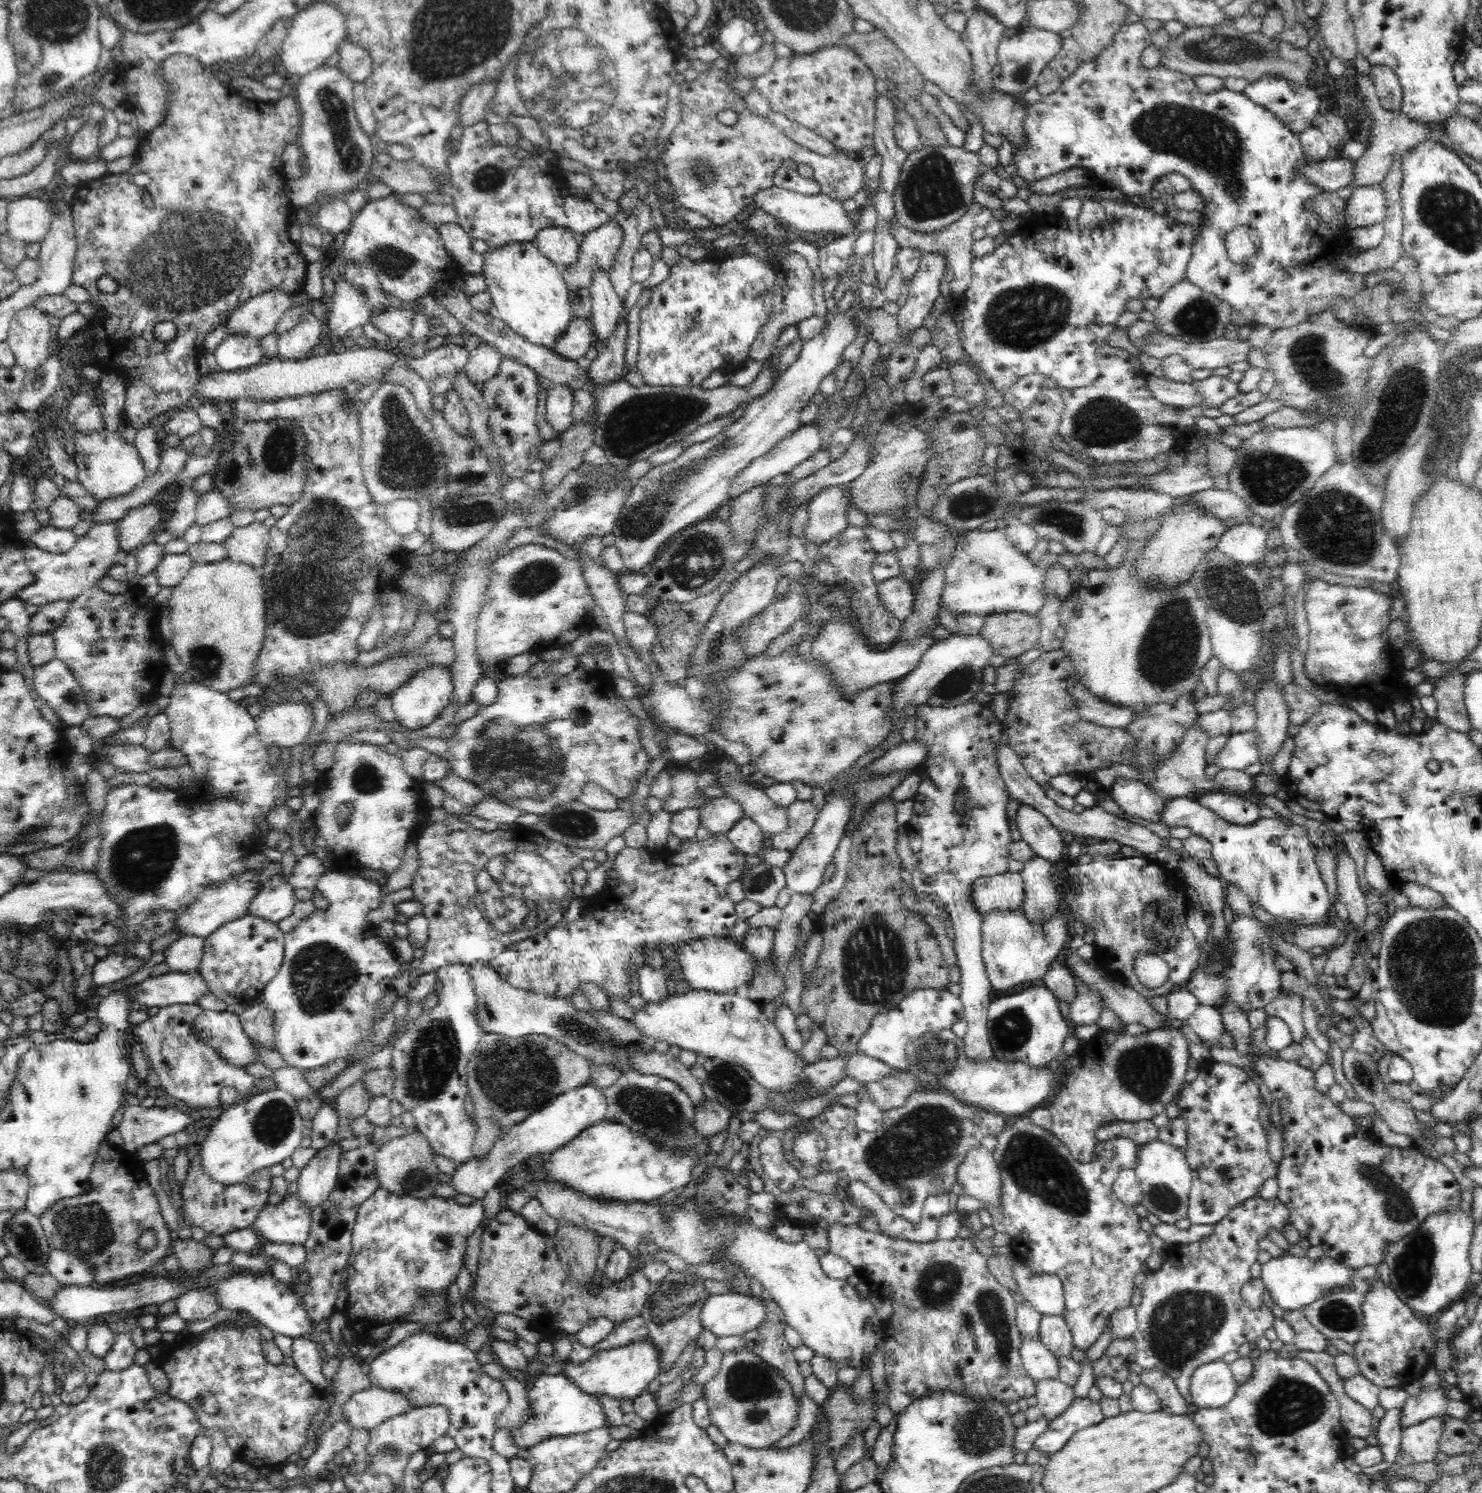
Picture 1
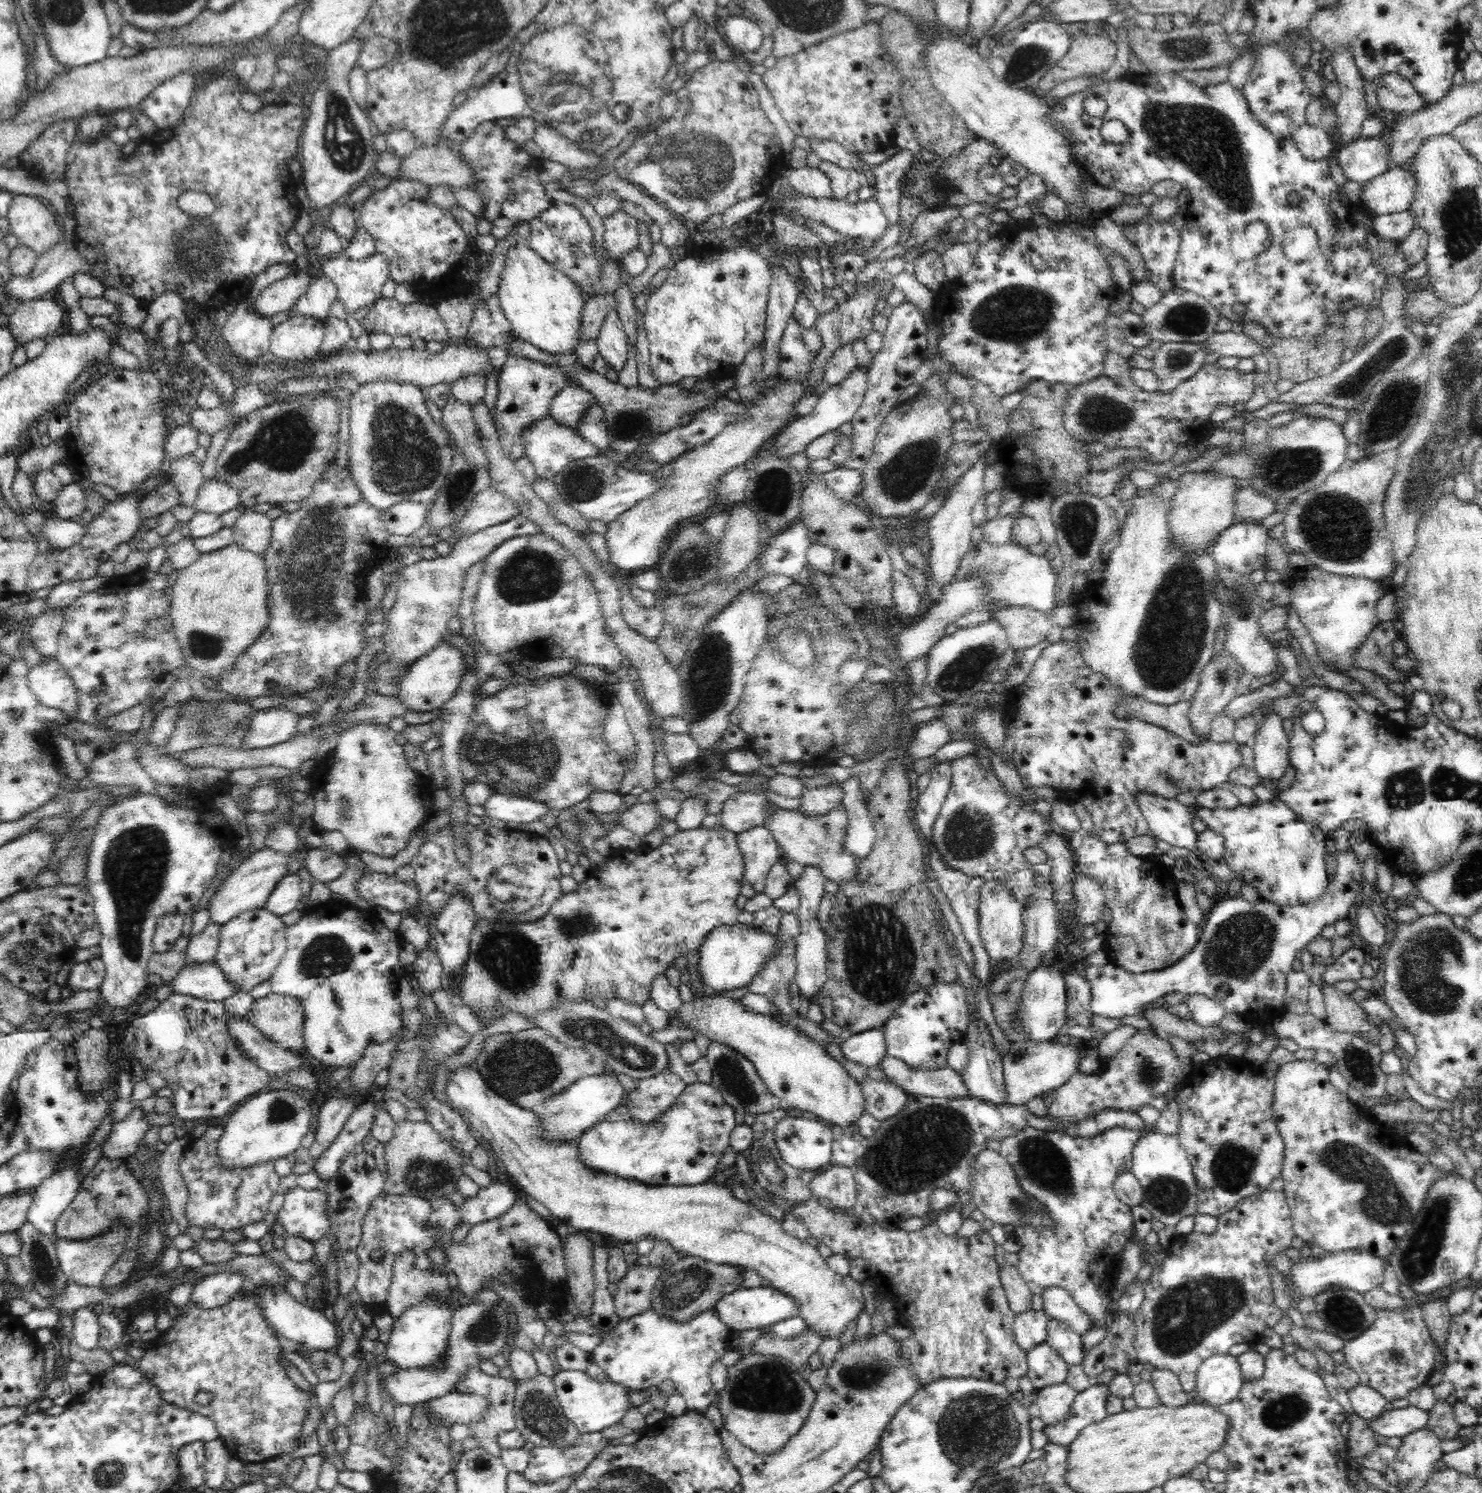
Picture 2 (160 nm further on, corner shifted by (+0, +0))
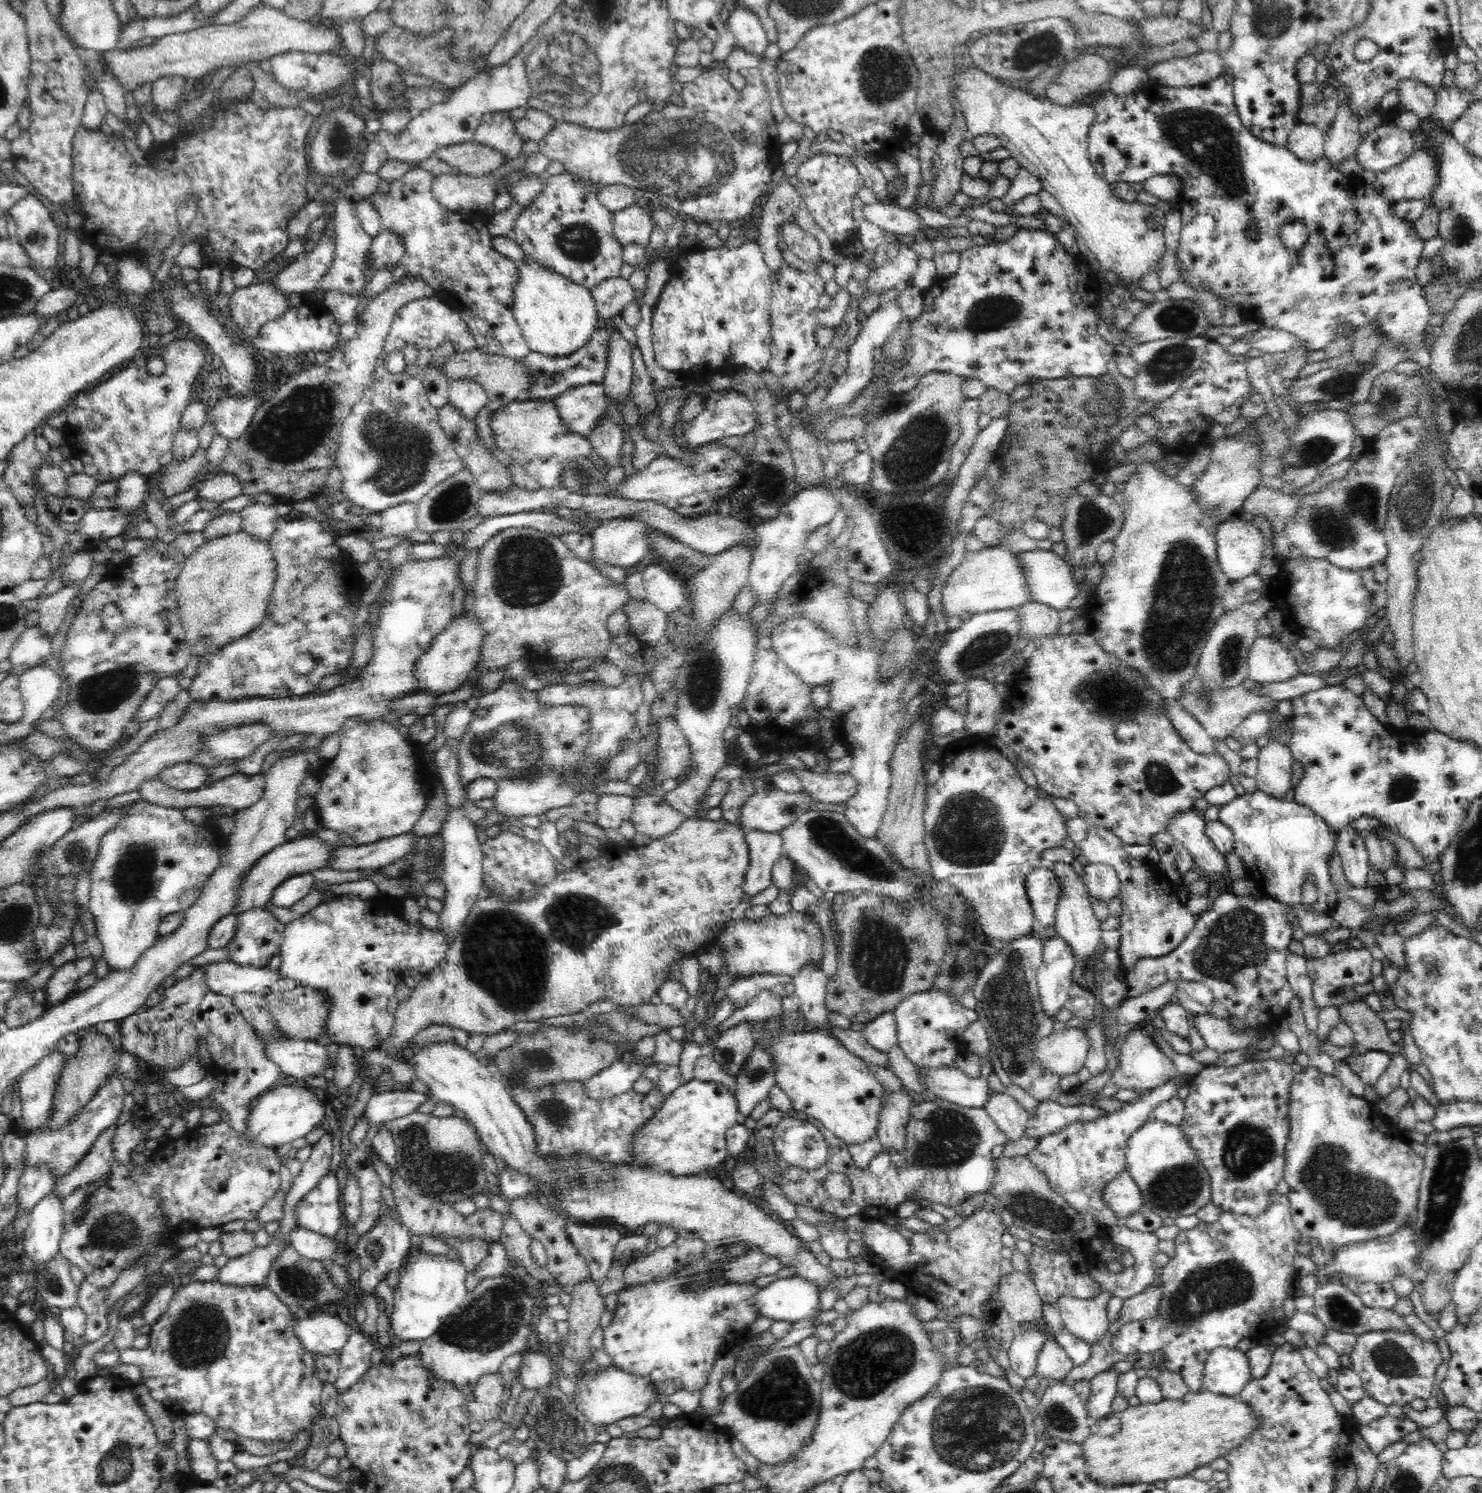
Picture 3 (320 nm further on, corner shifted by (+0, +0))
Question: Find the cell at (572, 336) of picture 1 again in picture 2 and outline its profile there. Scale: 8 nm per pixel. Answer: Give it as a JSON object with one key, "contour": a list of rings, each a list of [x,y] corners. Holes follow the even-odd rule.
{"contour":[[[612,292],[590,296],[582,309],[582,322],[580,322],[580,332],[578,332],[580,343],[590,338],[596,339],[606,318],[606,312],[617,310],[618,306],[615,294]]]}

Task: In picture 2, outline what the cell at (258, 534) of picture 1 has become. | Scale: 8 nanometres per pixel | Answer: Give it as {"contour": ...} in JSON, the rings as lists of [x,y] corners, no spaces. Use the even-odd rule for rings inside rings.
{"contour":[[[245,509],[233,525],[234,543],[256,554],[264,554],[271,543],[272,519],[259,510]]]}

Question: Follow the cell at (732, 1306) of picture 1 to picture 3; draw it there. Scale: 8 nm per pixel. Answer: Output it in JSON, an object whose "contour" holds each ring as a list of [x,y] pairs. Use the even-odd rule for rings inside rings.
{"contour":[[[802,1277],[776,1279],[761,1288],[754,1304],[763,1318],[792,1323],[812,1317],[820,1307],[820,1289]]]}

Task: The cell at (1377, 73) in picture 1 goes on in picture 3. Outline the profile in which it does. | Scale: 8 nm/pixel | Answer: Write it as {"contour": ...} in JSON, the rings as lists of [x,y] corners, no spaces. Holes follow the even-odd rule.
{"contour":[[[1399,80],[1399,106],[1403,110],[1412,110],[1419,118],[1432,117],[1436,108],[1436,91],[1430,85],[1418,80]]]}

